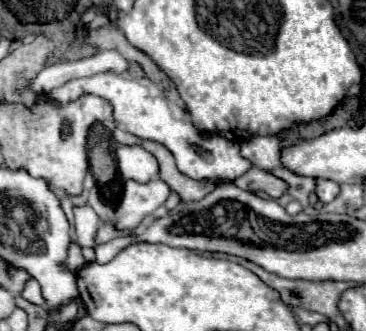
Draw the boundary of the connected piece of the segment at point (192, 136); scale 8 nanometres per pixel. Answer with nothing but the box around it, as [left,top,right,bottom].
[46,71,252,183]

